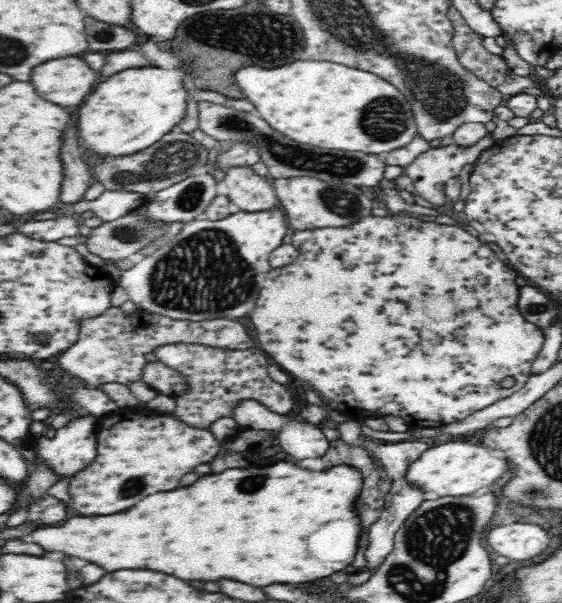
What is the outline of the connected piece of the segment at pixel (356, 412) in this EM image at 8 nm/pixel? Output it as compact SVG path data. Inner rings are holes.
M417 215L411 216L373 216L364 217L360 223L350 227L323 227L316 231L298 231L292 235L292 245L300 251L298 259L286 267L272 269L266 275L266 281L260 289L260 297L256 301L254 311L250 313L250 321L256 329L256 339L260 347L266 351L270 359L276 361L284 372L290 372L310 383L314 391L322 393L326 402L339 405L340 413L350 419L356 417L378 417L378 415L398 415L410 425L410 417L420 421L430 421L432 427L454 423L458 419L466 419L470 411L478 411L520 391L532 374L532 363L542 349L545 337L542 329L528 323L518 311L518 285L516 271L508 269L500 257L494 253L493 246L482 243L477 237L466 233L460 227L436 224L419 220ZM504 379L510 385L504 389L500 383Z

